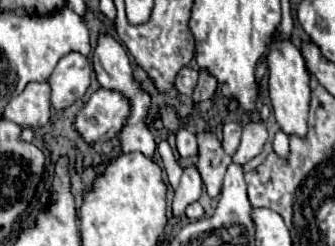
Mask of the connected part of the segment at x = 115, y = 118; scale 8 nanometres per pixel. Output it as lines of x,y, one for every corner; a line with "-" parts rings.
97,89
75,119
77,131
89,143
107,141
117,135
129,115
129,101
123,93

